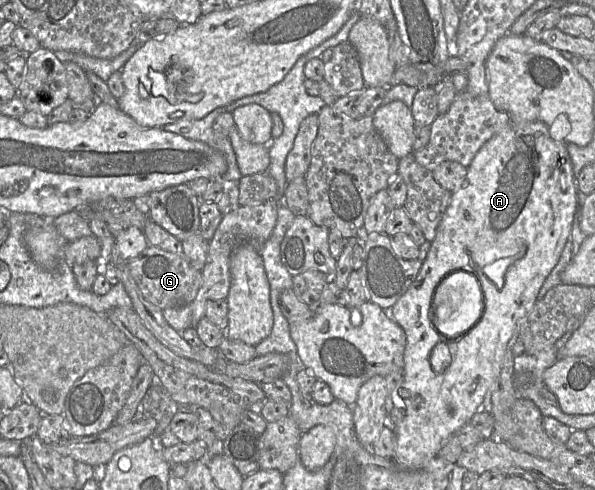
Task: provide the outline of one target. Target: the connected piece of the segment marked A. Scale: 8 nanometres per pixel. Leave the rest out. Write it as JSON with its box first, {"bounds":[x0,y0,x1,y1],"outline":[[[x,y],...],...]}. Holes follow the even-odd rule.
{"bounds":[388,121,579,470],"outline":[[[541,121],[528,123],[524,126],[514,126],[510,124],[507,128],[493,136],[475,155],[470,165],[467,167],[467,175],[457,190],[451,192],[450,203],[444,213],[444,216],[437,227],[435,239],[433,240],[426,260],[413,283],[408,290],[401,296],[395,305],[388,312],[390,317],[395,320],[406,334],[406,347],[403,354],[403,380],[398,388],[398,395],[405,403],[405,416],[402,421],[394,425],[394,435],[396,440],[395,453],[393,460],[396,465],[404,470],[422,469],[432,458],[436,457],[440,449],[447,440],[456,435],[456,432],[465,424],[470,422],[472,416],[478,410],[486,410],[491,413],[491,387],[497,381],[502,369],[502,362],[508,346],[513,346],[518,338],[519,330],[525,319],[532,311],[537,302],[537,295],[545,279],[551,273],[558,263],[565,244],[567,243],[572,223],[576,211],[579,209],[579,191],[576,185],[576,177],[573,172],[572,161],[563,142],[554,141],[549,133],[549,128]],[[462,270],[475,275],[484,298],[484,315],[481,321],[464,336],[458,339],[446,339],[434,326],[433,321],[433,297],[439,284],[449,274],[454,271]],[[445,341],[450,354],[451,363],[441,373],[436,373],[430,364],[430,354],[434,346]]]}

